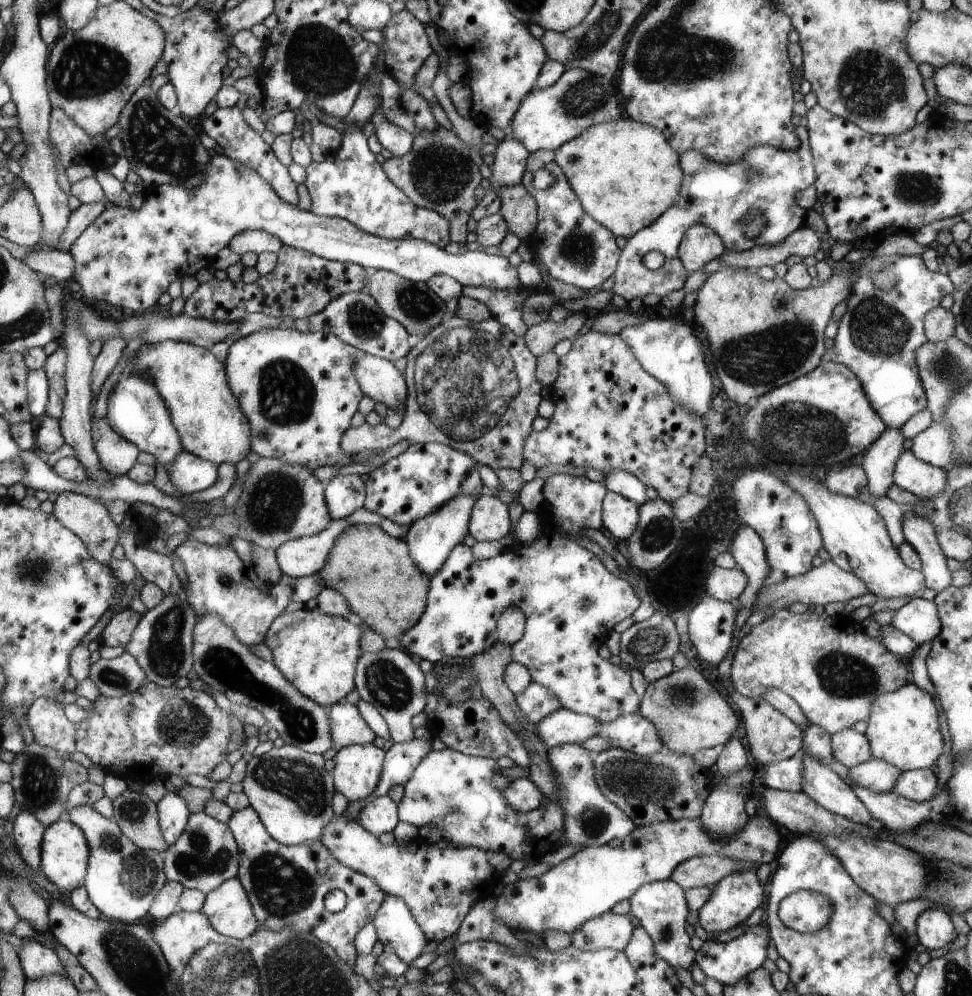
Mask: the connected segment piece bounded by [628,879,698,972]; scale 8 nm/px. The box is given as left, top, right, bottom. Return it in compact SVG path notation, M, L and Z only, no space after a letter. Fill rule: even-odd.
M671 879L645 885L630 899L628 915L639 921L639 926L654 940L658 956L676 972L682 968L689 970L695 967L698 957L698 953L690 946L691 938L686 933L688 908L686 890Z

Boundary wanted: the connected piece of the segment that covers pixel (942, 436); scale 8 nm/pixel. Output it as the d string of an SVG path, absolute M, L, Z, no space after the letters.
M938 419L912 440L910 451L925 464L942 469L951 460L952 449L953 445L949 442L949 427L943 419Z

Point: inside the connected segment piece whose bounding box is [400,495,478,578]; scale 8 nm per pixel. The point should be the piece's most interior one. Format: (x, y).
(432, 539)

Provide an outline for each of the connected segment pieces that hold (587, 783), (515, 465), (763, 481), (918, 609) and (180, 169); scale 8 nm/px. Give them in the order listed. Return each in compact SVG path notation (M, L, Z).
M567 743L551 747L547 754L549 764L559 780L556 803L567 812L566 845L600 847L615 838L623 840L637 830L636 824L610 803L599 790L593 774L594 756L590 752L584 751L578 743Z
M462 317L449 318L426 333L425 338L413 345L403 374L406 377L407 400L402 425L397 429L383 423L352 426L343 433L341 448L348 455L367 450L387 449L400 442L441 443L467 453L479 464L492 471L520 469L525 462L524 446L533 434L533 423L542 403L543 385L537 380L538 359L532 354L523 337L512 332L493 317L476 323Z
M752 470L734 482L734 498L740 516L738 522L752 528L760 536L766 550L770 573L763 586L780 583L811 570L810 562L820 550L823 538L819 521L801 493L766 472Z
M922 596L914 597L908 604L896 610L891 624L916 640L918 645L935 639L943 628L935 603Z
M151 80L131 97L119 117L122 131L119 138L124 145L122 156L128 159L130 171L134 170L147 187L158 185L182 185L188 189L198 187L206 179L211 157L200 142L202 128L186 120L177 111L167 110L152 91Z

